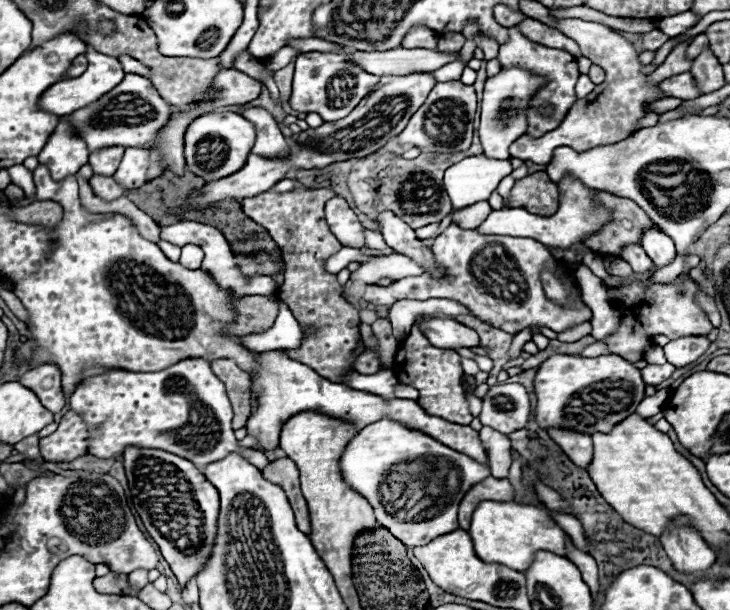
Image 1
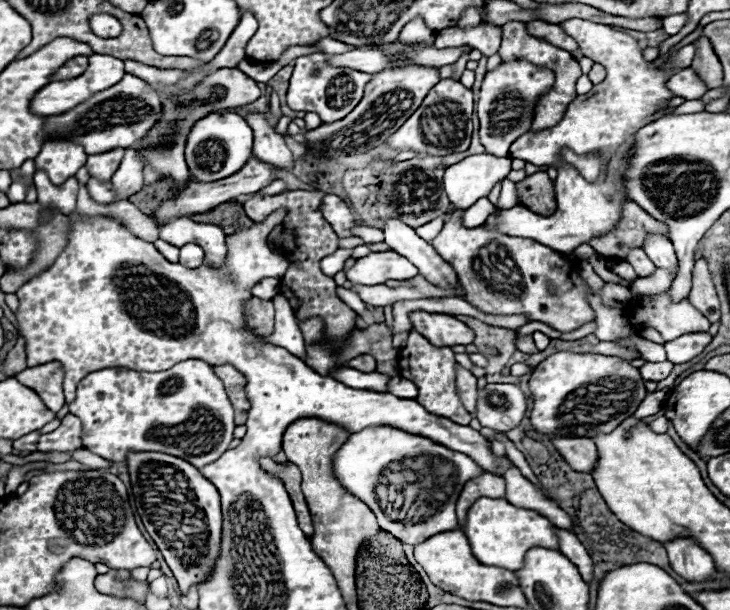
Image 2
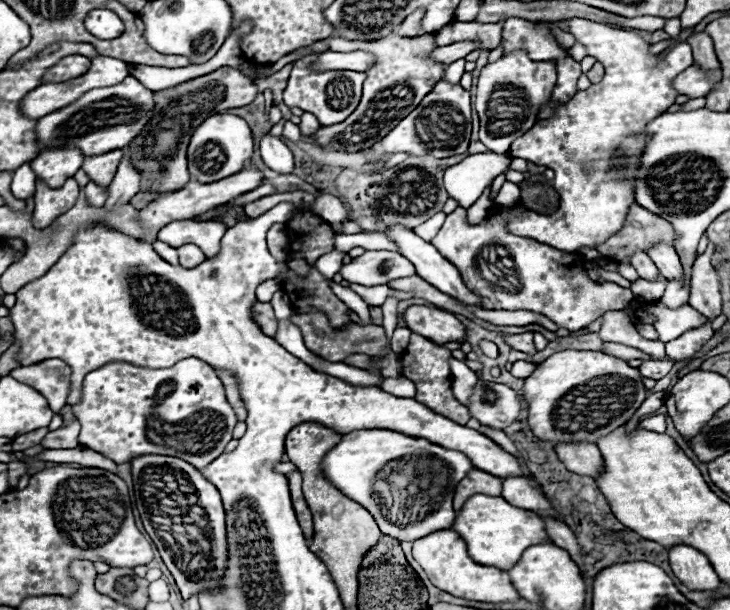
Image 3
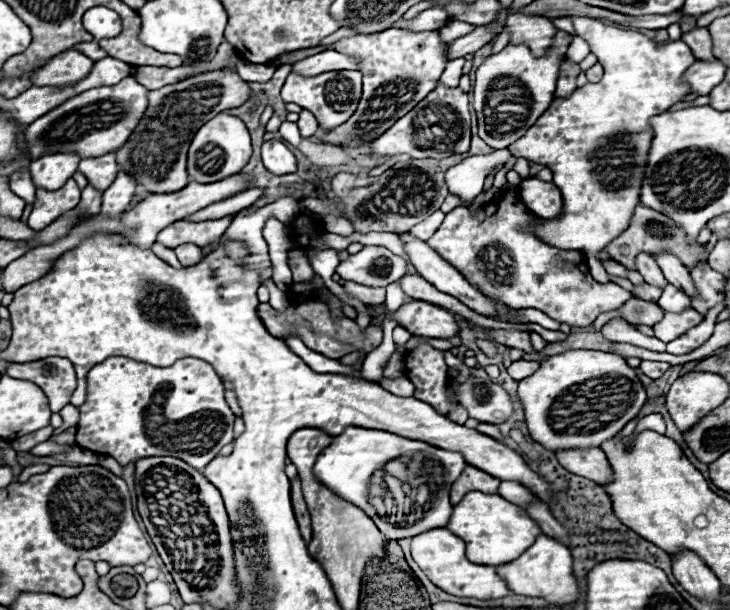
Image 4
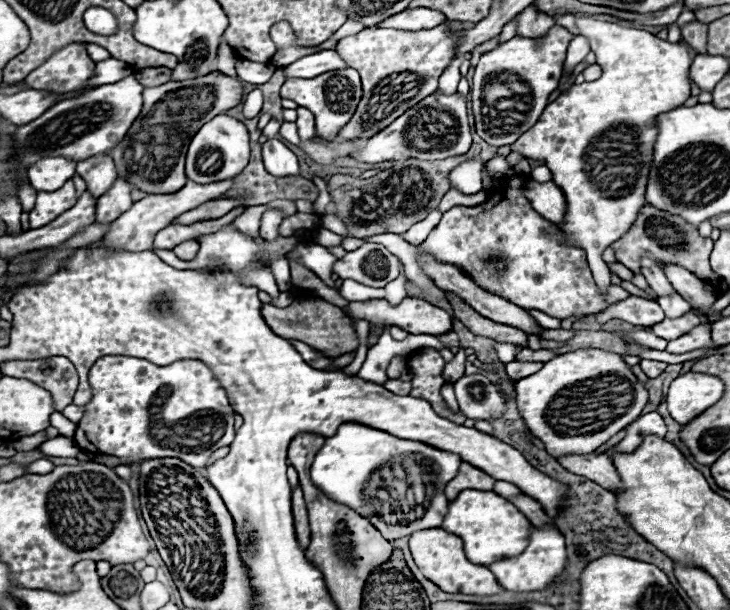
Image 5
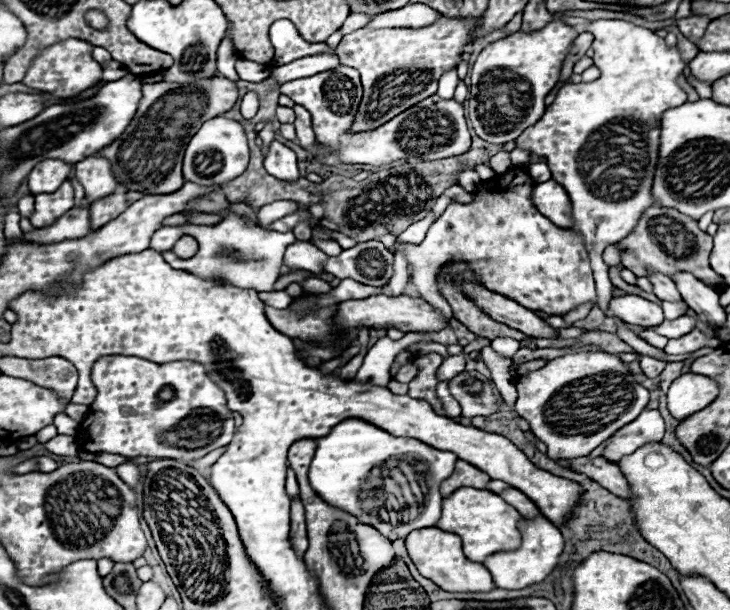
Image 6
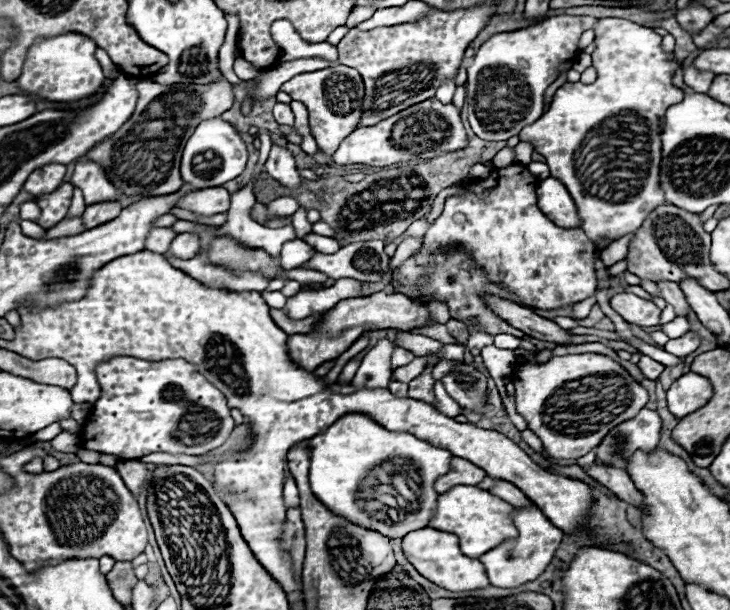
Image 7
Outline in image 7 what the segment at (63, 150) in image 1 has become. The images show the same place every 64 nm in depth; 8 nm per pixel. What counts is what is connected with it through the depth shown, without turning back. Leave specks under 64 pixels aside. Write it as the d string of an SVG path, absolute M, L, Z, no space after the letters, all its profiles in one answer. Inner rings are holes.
M46 164L46 166L38 168L36 172L32 172L28 176L28 180L24 184L24 190L32 198L38 198L42 194L50 194L62 184L64 174L66 174L66 166L64 164Z

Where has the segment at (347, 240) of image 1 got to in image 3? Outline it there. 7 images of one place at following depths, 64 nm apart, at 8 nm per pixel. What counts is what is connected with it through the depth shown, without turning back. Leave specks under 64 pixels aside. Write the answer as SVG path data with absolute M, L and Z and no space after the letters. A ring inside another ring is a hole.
M320 194L312 202L310 210L314 214L318 214L320 218L324 218L328 224L334 224L334 226L340 226L342 222L348 220L348 212L346 212L344 204L336 196L332 196L332 194Z

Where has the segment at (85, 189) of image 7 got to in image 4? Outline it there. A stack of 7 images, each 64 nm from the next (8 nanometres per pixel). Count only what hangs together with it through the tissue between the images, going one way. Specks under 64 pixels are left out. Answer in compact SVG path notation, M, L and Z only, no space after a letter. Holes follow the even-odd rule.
M110 152L104 156L96 156L96 158L84 158L78 164L78 172L82 172L94 188L100 188L100 192L104 192L104 188L112 184L118 172L116 154Z

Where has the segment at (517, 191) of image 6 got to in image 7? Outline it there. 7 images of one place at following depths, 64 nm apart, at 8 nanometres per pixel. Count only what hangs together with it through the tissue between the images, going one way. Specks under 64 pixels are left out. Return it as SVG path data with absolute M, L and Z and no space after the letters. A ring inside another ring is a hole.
M510 164L506 168L492 168L490 174L486 178L476 178L476 180L470 180L460 194L454 194L454 196L448 196L446 198L446 204L444 204L444 212L434 220L434 224L430 224L430 228L426 230L426 236L424 236L424 244L420 250L414 252L416 260L420 264L428 264L428 260L432 260L432 254L434 252L444 252L448 248L464 248L466 252L472 254L472 258L476 260L476 264L480 264L486 272L488 272L488 278L496 284L502 284L504 288L508 288L510 292L518 294L520 300L526 304L526 306L532 306L532 308L542 308L542 310L554 310L554 308L564 308L564 306L572 306L576 302L582 302L586 298L590 298L596 290L596 270L594 270L594 250L596 246L592 244L592 240L588 240L588 236L584 234L582 228L560 228L556 226L552 220L548 220L540 208L536 206L536 188L538 188L538 178L534 174L530 174L530 170L524 166L524 164Z

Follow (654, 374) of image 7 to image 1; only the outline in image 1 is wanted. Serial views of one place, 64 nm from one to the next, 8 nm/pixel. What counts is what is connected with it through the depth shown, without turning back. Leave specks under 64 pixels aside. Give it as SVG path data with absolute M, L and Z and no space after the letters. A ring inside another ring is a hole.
M648 364L646 368L642 368L640 372L642 372L642 378L644 378L644 382L646 384L652 384L652 386L656 386L656 384L660 384L660 382L664 382L666 378L670 378L670 374L674 372L676 368L672 366L672 364L660 364L660 366L656 366L656 364Z

